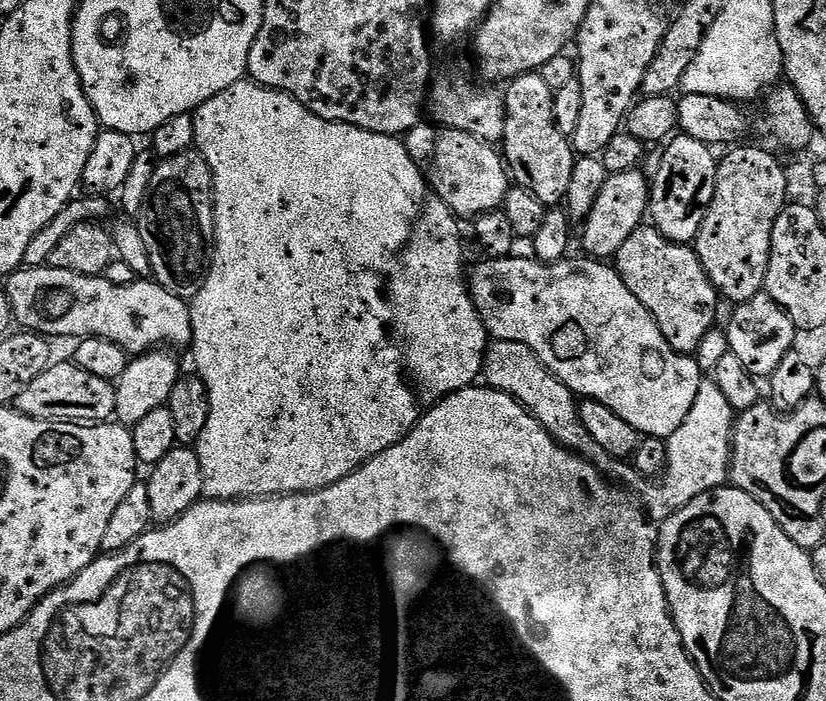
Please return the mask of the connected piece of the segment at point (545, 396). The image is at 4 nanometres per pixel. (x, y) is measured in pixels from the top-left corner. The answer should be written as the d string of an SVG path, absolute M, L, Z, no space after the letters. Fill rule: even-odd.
M492 340L484 350L482 367L484 367L483 383L502 394L512 396L517 404L527 408L529 413L535 416L540 427L544 428L557 444L561 444L569 452L587 458L597 466L603 465L606 454L590 438L590 434L586 434L586 428L580 421L577 397L549 374L528 346L522 346L522 342Z

